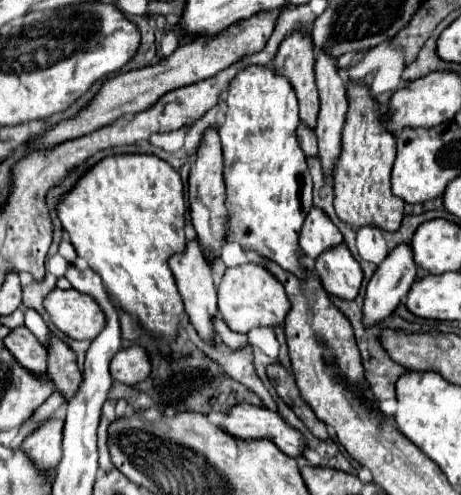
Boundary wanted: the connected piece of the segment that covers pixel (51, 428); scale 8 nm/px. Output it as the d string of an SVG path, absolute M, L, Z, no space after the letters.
M50 418L26 436L22 448L40 468L56 468L62 458L62 426L64 420Z

